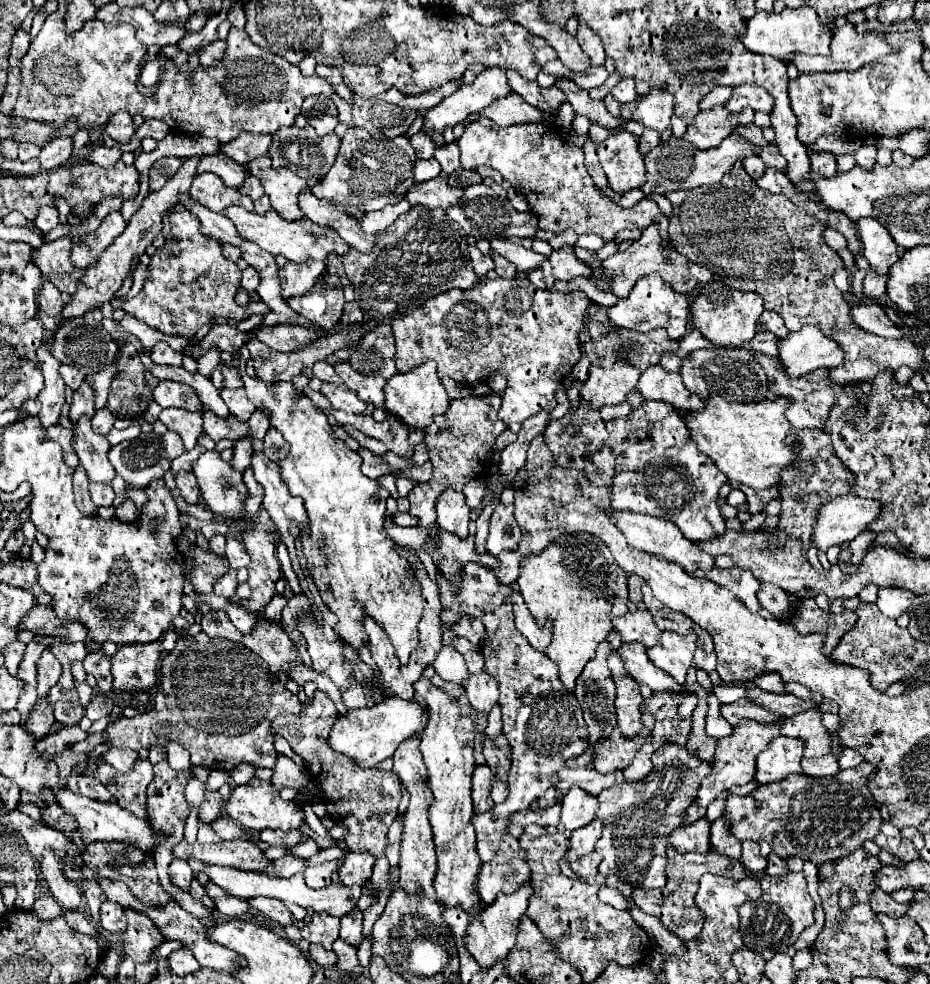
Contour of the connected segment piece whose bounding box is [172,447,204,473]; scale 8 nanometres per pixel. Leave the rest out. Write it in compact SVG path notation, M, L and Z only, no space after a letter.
M198 447L198 449L194 449L194 451L190 451L190 453L186 453L186 455L178 457L178 459L174 459L174 461L172 461L172 473L192 471L192 463L198 459L200 453L204 453L204 447Z

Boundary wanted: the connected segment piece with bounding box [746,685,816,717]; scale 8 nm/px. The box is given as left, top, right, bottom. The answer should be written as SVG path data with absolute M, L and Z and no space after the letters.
M754 685L746 689L748 691L748 697L752 701L756 701L758 705L764 705L768 707L770 711L780 711L782 715L796 715L800 711L808 711L808 709L814 709L816 703L812 699L798 699L794 695L788 695L788 693L780 693L780 695L774 695L774 693L764 693L760 689L756 689Z

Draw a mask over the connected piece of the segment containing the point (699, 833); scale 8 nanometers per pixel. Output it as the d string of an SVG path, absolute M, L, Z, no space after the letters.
M698 819L694 825L678 827L668 837L668 847L678 853L708 853L708 835L710 823L706 819Z

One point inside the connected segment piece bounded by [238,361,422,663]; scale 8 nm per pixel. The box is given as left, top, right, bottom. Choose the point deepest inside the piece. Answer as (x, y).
(368, 578)

